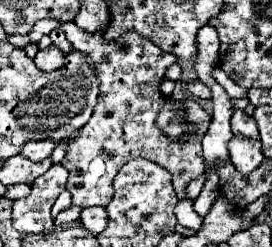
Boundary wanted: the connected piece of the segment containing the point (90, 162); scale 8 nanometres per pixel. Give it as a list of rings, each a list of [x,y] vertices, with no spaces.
[[[74,21],[60,23],[60,29],[66,33],[66,39],[86,55],[94,75],[100,79],[100,95],[94,107],[90,121],[78,131],[78,137],[72,139],[62,165],[68,169],[66,189],[72,193],[72,205],[92,207],[110,203],[112,199],[112,181],[120,167],[134,157],[144,157],[160,167],[168,169],[174,181],[176,195],[182,197],[186,185],[204,173],[202,159],[202,137],[210,125],[210,119],[192,121],[196,131],[184,135],[184,141],[170,139],[158,125],[156,117],[168,99],[160,93],[158,85],[170,65],[176,63],[174,55],[164,53],[160,47],[154,47],[142,35],[122,35],[118,41],[104,43],[102,33],[86,33]]]

